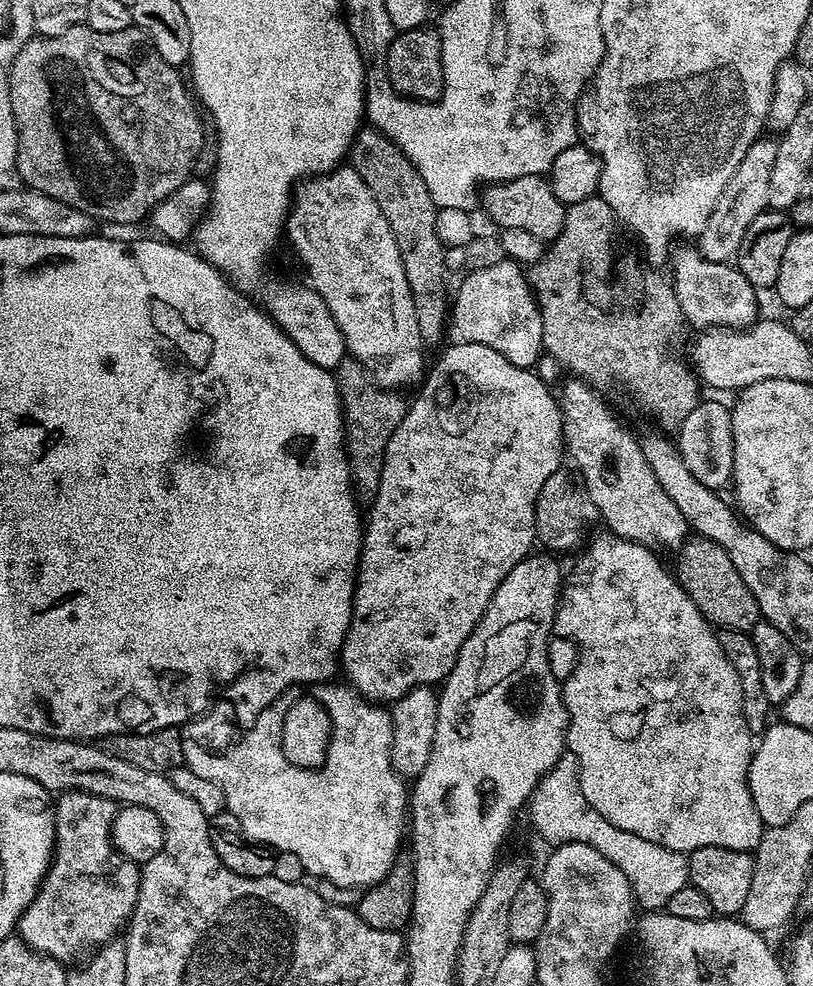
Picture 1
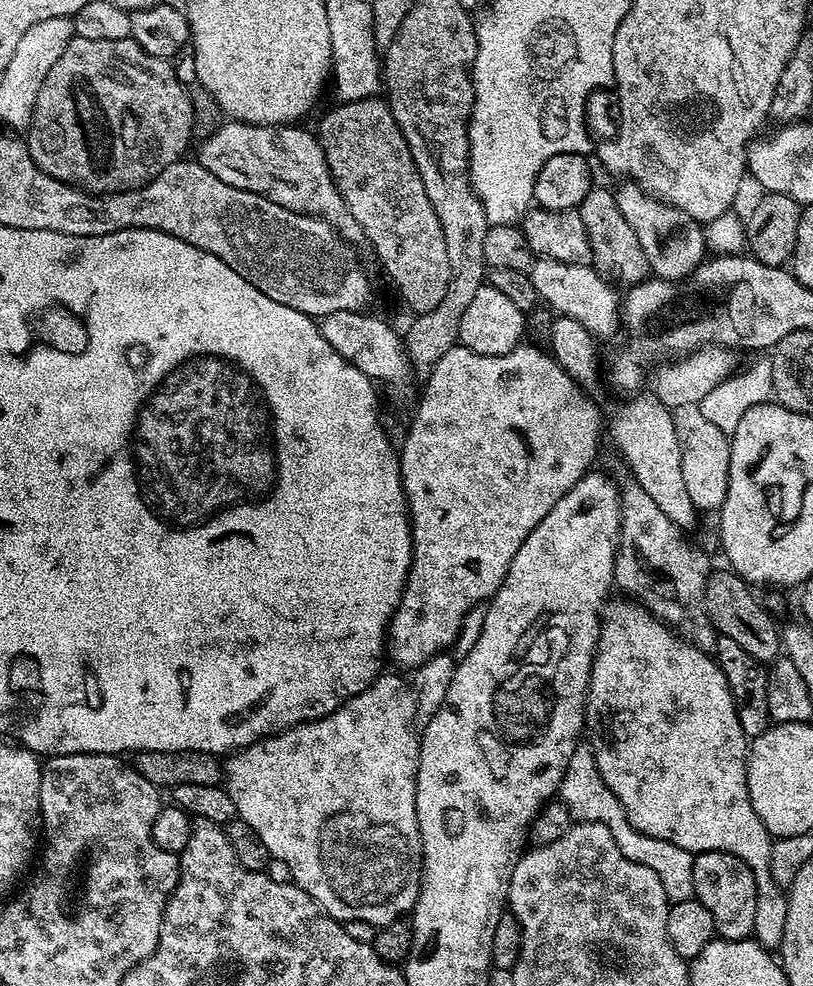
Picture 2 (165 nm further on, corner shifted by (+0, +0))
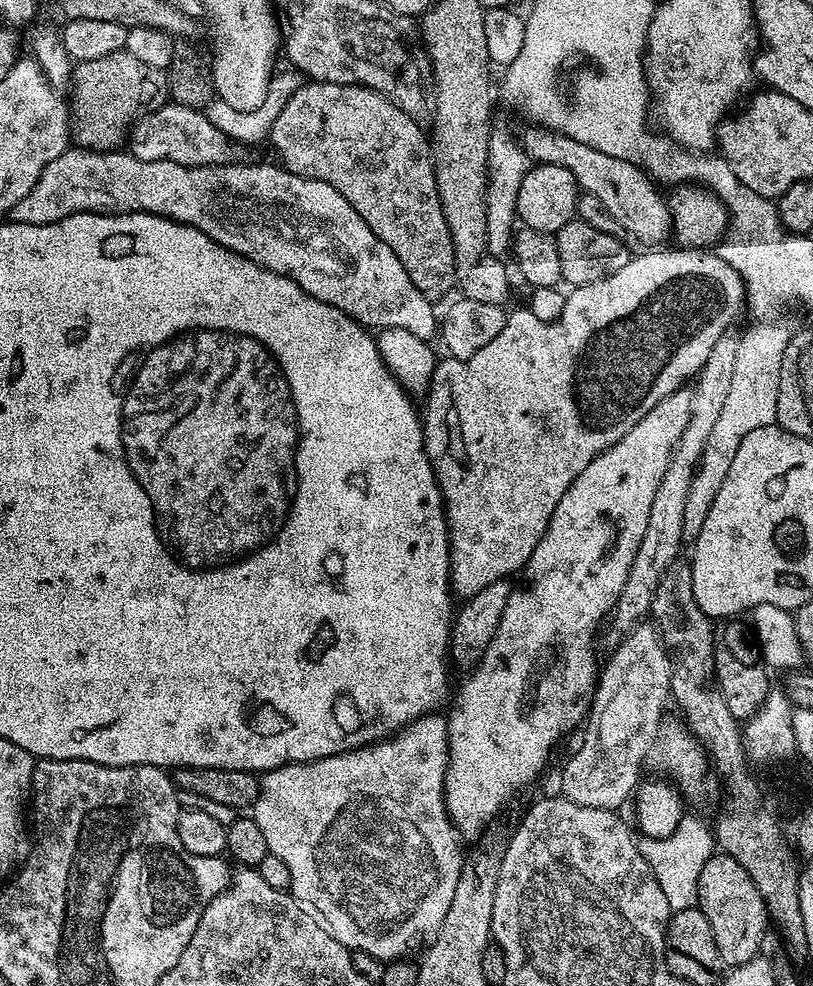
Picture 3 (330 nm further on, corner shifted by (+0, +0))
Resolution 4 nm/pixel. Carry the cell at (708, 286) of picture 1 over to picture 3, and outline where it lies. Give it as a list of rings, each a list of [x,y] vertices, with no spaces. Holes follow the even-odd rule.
[[[528,126],[522,147],[529,161],[570,170],[581,193],[598,198],[598,202],[614,214],[614,222],[638,243],[644,244],[640,246],[660,246],[664,239],[672,236],[672,211],[668,209],[667,199],[663,195],[660,197],[661,189],[640,165],[622,158],[610,158],[610,154],[602,154],[602,150],[594,150],[594,146],[585,146],[582,142],[574,142],[574,138],[539,126]]]

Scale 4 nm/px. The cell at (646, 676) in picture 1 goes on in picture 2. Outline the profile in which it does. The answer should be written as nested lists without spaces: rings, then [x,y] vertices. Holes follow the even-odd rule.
[[[622,598],[607,605],[600,621],[600,637],[596,643],[596,656],[592,660],[592,674],[588,683],[588,707],[586,709],[586,728],[592,737],[590,743],[594,750],[594,758],[598,762],[598,774],[602,774],[602,782],[614,790],[614,798],[622,802],[626,810],[626,818],[634,827],[654,838],[662,838],[666,842],[674,842],[674,846],[682,846],[682,850],[690,853],[725,852],[734,854],[750,866],[756,879],[756,913],[754,914],[754,930],[752,936],[762,947],[769,950],[779,949],[782,938],[786,934],[786,910],[788,898],[785,889],[776,881],[770,868],[770,854],[774,843],[773,836],[767,832],[766,826],[754,812],[750,802],[750,791],[747,790],[747,764],[750,740],[745,736],[738,722],[736,703],[730,694],[730,686],[726,682],[726,674],[717,666],[715,659],[705,649],[696,648],[688,640],[676,635],[667,624],[652,615],[643,604],[631,599]]]

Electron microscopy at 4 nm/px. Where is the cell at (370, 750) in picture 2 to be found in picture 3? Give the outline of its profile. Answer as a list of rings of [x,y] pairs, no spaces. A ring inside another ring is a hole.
[[[429,714],[418,717],[387,740],[377,740],[376,743],[356,748],[353,752],[307,760],[301,764],[283,764],[281,768],[274,768],[259,777],[260,793],[250,809],[250,815],[262,829],[269,852],[286,862],[286,867],[290,870],[292,895],[319,917],[335,940],[342,942],[342,946],[352,952],[365,952],[375,960],[391,962],[411,957],[411,952],[419,953],[438,934],[450,910],[450,902],[454,902],[454,890],[458,890],[458,878],[466,859],[466,852],[460,849],[462,837],[453,826],[444,805],[444,779],[447,769],[448,722],[443,715]]]

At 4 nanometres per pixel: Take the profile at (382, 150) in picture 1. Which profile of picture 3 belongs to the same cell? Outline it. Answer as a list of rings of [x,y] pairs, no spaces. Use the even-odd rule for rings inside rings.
[[[305,82],[286,102],[286,106],[282,107],[281,113],[278,114],[278,118],[274,120],[272,128],[268,131],[267,139],[276,147],[276,152],[280,155],[278,157],[279,163],[289,172],[299,176],[307,176],[310,180],[321,180],[330,186],[334,186],[334,190],[338,190],[338,194],[342,194],[342,198],[346,198],[346,202],[350,202],[350,206],[354,206],[354,210],[358,210],[358,214],[362,214],[366,226],[370,226],[370,230],[374,230],[374,234],[378,234],[378,238],[382,238],[382,242],[386,242],[386,246],[390,246],[390,250],[394,250],[394,254],[398,254],[398,262],[402,262],[406,274],[410,274],[410,282],[414,282],[414,286],[418,286],[418,290],[422,290],[422,294],[429,300],[436,302],[439,301],[439,296],[446,295],[451,288],[453,291],[458,269],[454,258],[454,246],[450,238],[450,230],[446,226],[446,214],[442,214],[442,202],[438,198],[436,168],[432,165],[430,140],[425,129],[423,132],[408,115],[409,113],[401,108],[397,101],[388,99],[380,92],[364,88],[361,84]]]

